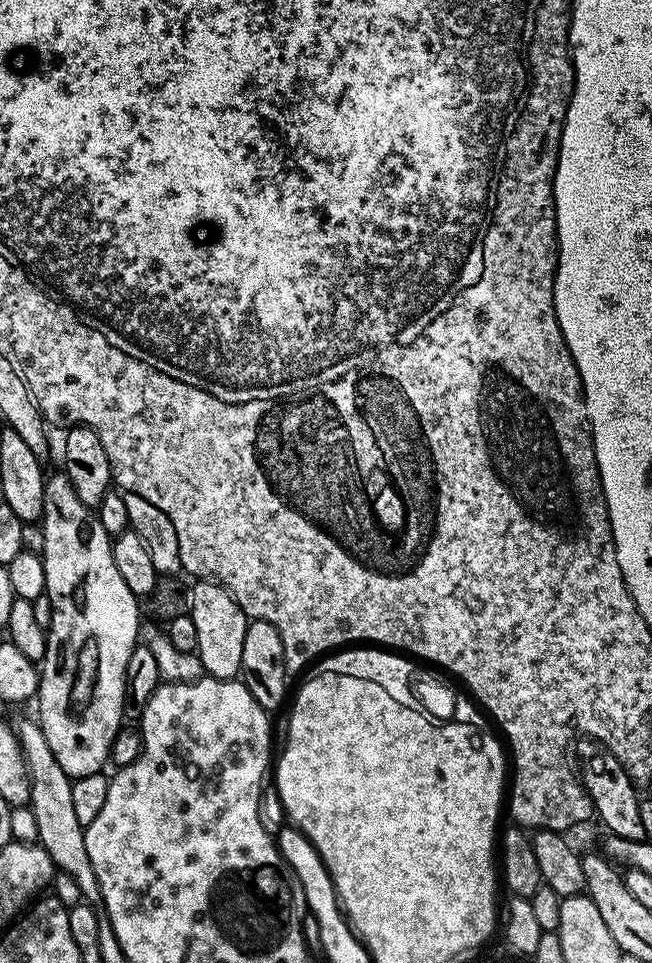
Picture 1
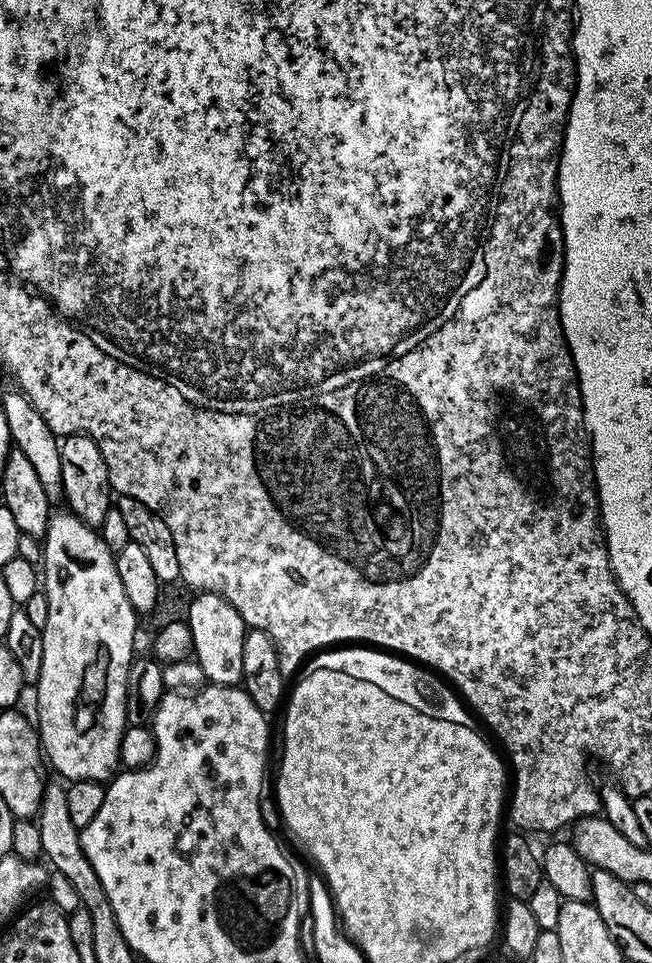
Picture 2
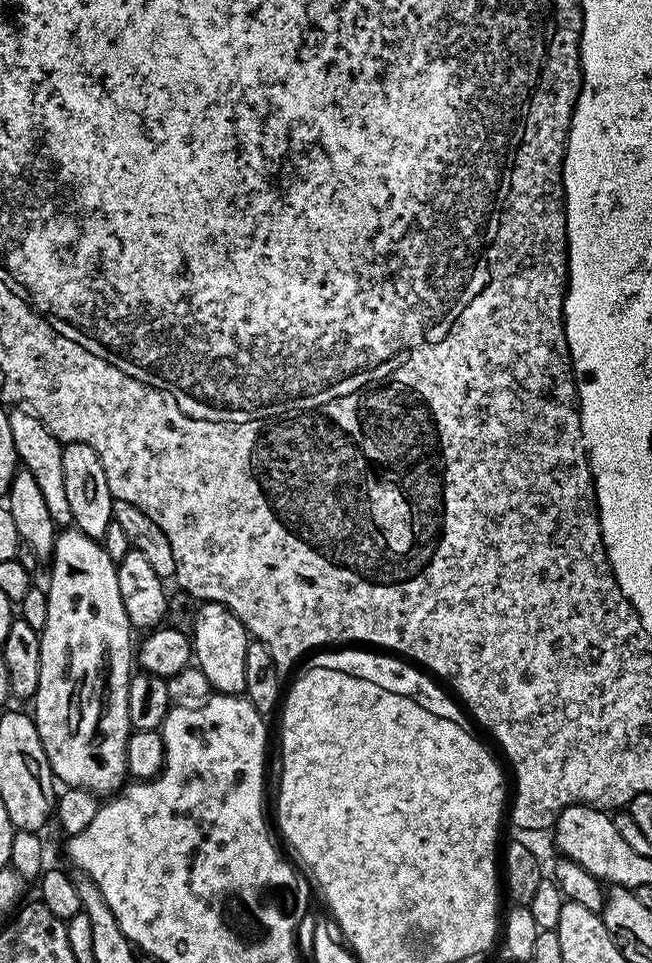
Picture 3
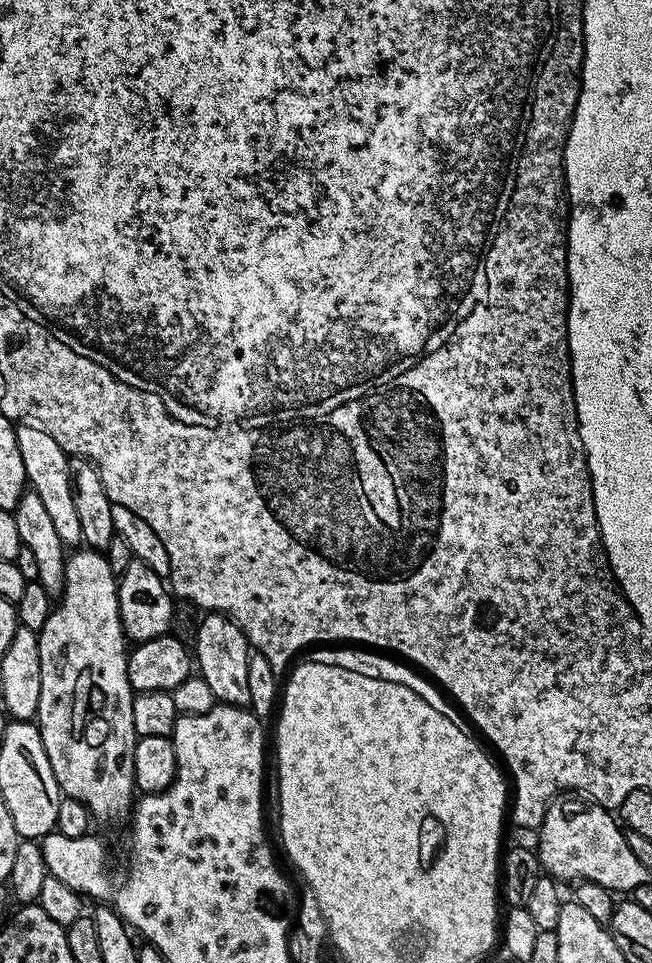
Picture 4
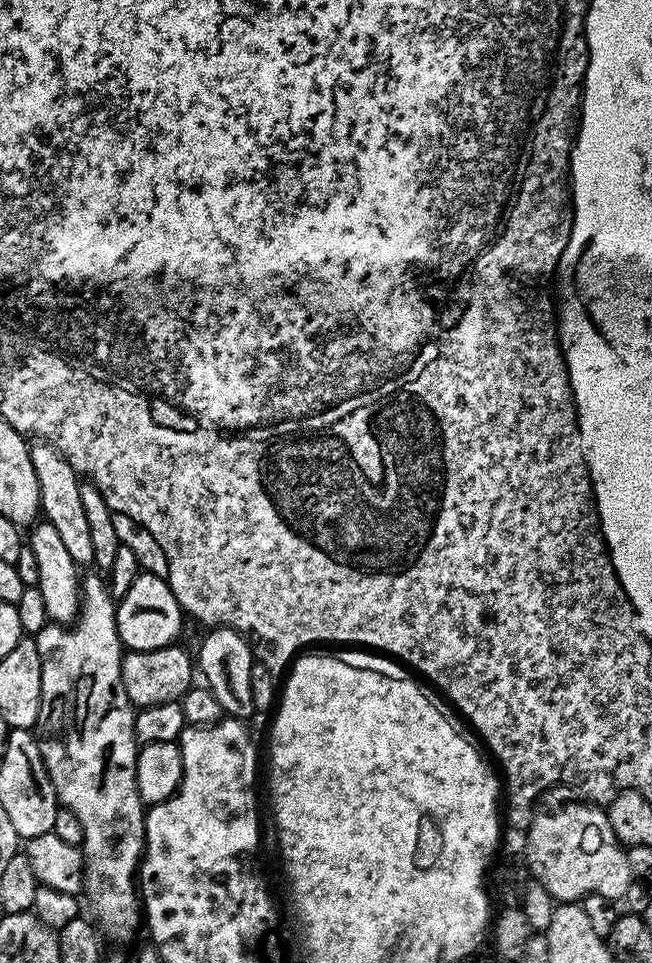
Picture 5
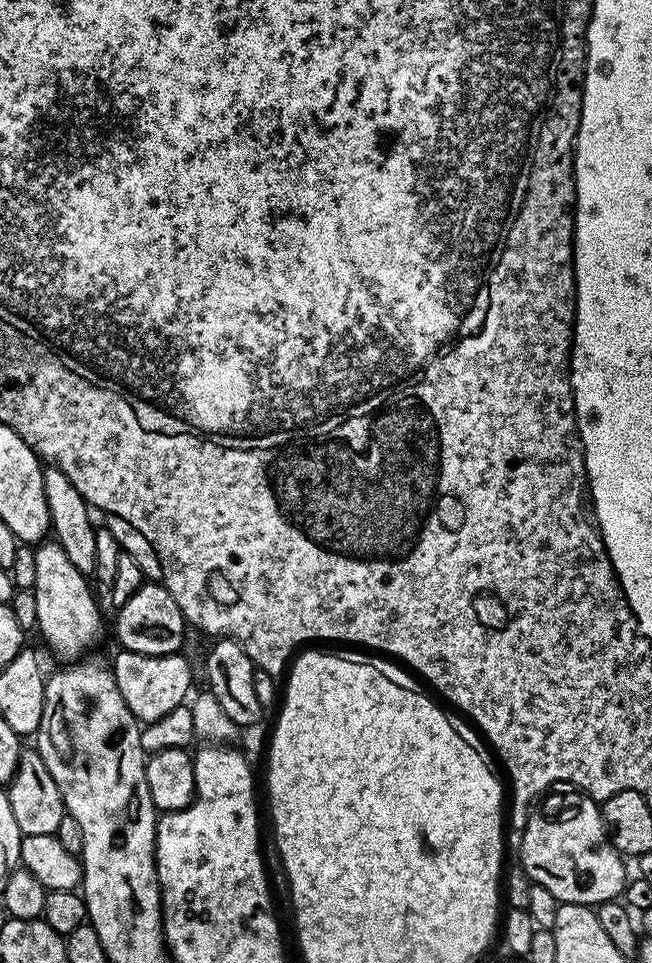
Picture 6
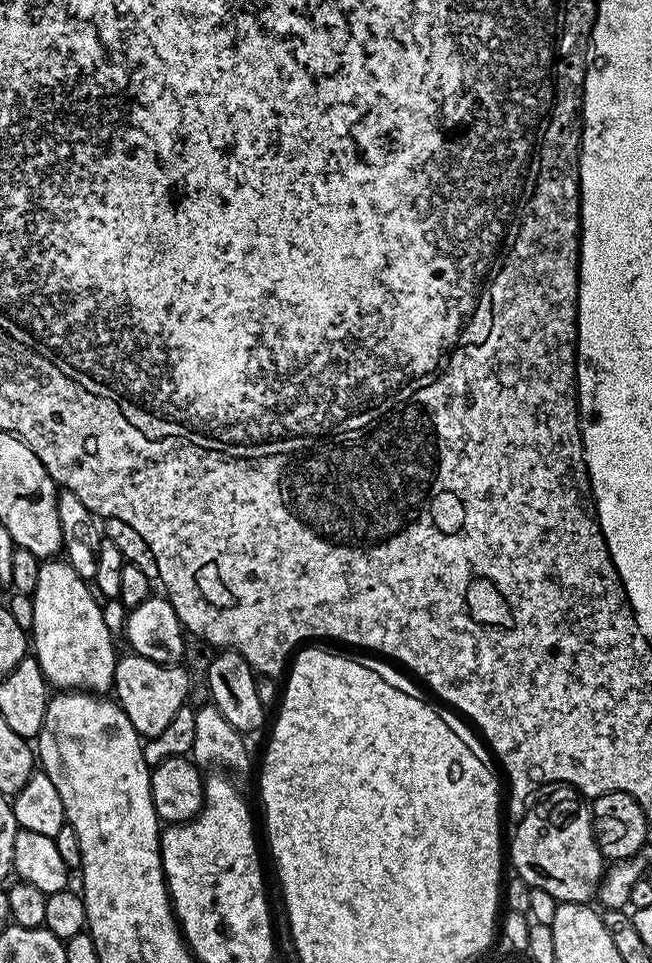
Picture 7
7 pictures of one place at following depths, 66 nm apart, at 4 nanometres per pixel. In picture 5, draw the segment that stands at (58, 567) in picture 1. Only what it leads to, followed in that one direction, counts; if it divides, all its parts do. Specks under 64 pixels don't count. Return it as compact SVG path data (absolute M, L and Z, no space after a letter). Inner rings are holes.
M103 575L84 576L82 580L82 595L80 597L80 611L77 612L74 623L71 626L49 622L44 625L43 630L35 633L34 639L38 646L38 654L42 658L42 710L38 714L38 739L42 758L46 762L46 770L54 782L56 799L63 807L69 808L78 818L84 827L83 851L86 853L86 872L90 877L90 888L92 884L92 904L96 907L95 919L101 925L105 924L114 935L120 940L132 940L136 936L136 931L142 928L142 901L138 891L138 873L140 862L144 854L144 818L146 815L146 805L144 799L140 797L138 782L136 781L136 754L138 751L138 741L134 722L136 712L134 706L129 702L126 694L126 686L122 686L122 670L120 669L120 657L122 655L122 645L116 633L116 606L112 599L112 593Z

